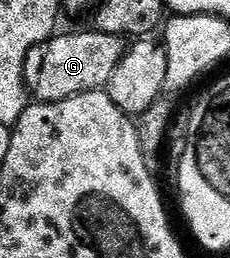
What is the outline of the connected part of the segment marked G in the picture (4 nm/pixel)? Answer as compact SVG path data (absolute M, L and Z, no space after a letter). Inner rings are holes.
M95 30L87 31L68 32L65 36L56 34L45 48L33 48L24 63L24 87L28 89L33 101L53 104L80 92L107 89L110 74L114 74L114 66L124 56L125 37L102 34Z

